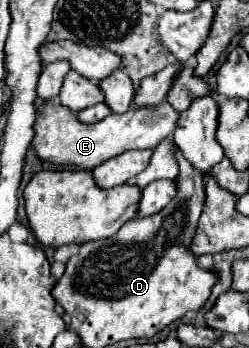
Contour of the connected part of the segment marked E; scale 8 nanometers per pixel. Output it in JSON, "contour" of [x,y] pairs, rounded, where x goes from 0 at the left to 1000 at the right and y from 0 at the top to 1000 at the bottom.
{"contour":[[[201,290],[145,296],[145,353],[137,353],[137,405],[129,428],[169,463],[217,474],[297,474],[305,486],[378,486],[402,468],[522,434],[522,428],[618,428],[651,399],[667,399],[707,365],[715,319],[683,302],[627,302],[627,313],[522,313],[490,330],[434,330],[386,359],[337,359],[305,348],[305,330],[257,307]]]}

